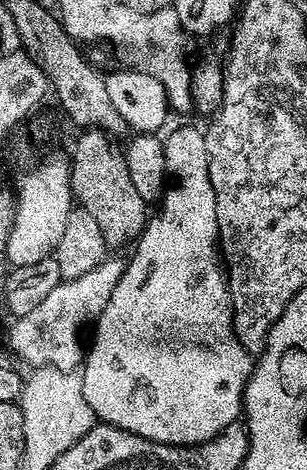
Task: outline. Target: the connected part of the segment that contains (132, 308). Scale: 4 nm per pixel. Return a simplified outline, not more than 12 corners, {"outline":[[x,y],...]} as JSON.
{"outline":[[207,136],[93,324],[100,423],[197,446],[243,414]]}

